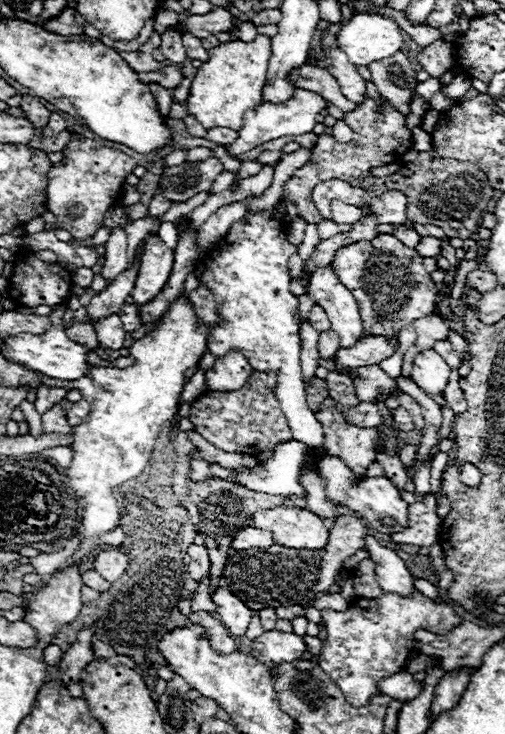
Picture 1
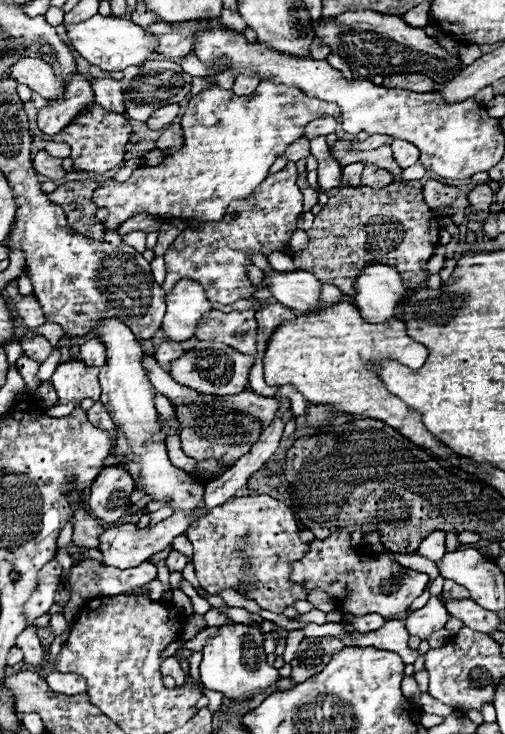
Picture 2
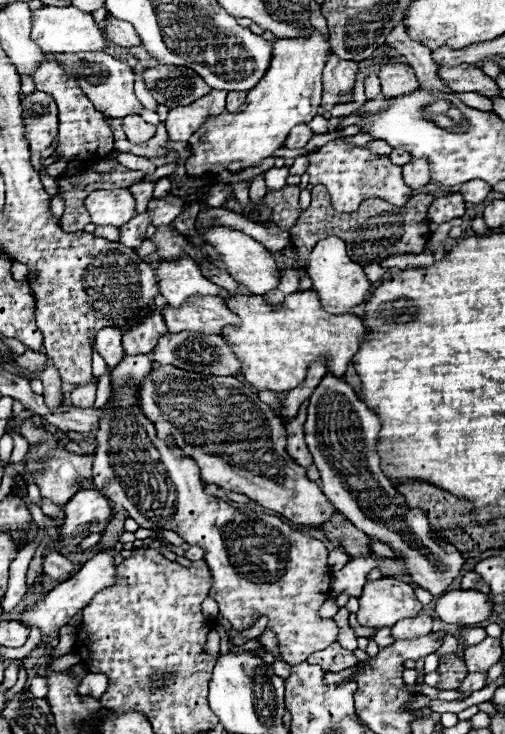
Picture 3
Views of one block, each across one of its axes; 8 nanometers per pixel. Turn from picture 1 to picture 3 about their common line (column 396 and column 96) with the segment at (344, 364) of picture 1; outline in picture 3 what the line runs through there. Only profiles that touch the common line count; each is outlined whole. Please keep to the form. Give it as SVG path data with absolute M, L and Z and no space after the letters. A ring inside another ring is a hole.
M104 328L96 334L96 350L106 360L110 368L114 368L126 352L122 350L122 332L118 328Z

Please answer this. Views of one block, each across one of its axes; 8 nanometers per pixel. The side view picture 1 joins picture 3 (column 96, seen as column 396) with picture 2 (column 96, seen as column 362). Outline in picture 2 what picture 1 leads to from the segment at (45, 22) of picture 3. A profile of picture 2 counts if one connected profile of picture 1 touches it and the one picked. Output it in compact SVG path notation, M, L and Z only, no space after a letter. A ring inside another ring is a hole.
M92 16L78 24L66 24L68 40L72 42L72 48L86 58L90 64L100 66L106 72L124 70L128 66L140 66L144 64L156 48L156 38L148 36L144 28L132 24L130 20L122 20L116 16Z

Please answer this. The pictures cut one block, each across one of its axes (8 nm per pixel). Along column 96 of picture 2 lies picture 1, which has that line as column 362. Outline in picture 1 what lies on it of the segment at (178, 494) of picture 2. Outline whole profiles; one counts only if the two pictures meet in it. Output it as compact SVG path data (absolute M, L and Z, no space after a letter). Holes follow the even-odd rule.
M322 268L314 272L308 288L308 296L326 310L332 330L340 336L340 348L354 346L362 336L362 318L354 296L340 284L332 268Z

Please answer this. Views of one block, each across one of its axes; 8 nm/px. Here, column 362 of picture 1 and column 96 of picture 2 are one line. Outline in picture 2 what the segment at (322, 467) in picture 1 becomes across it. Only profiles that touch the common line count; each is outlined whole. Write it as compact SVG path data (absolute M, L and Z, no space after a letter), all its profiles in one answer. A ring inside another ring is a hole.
M120 466L102 468L90 488L90 498L88 498L88 506L94 518L100 520L102 524L116 522L130 506L132 490L134 490L134 480Z

